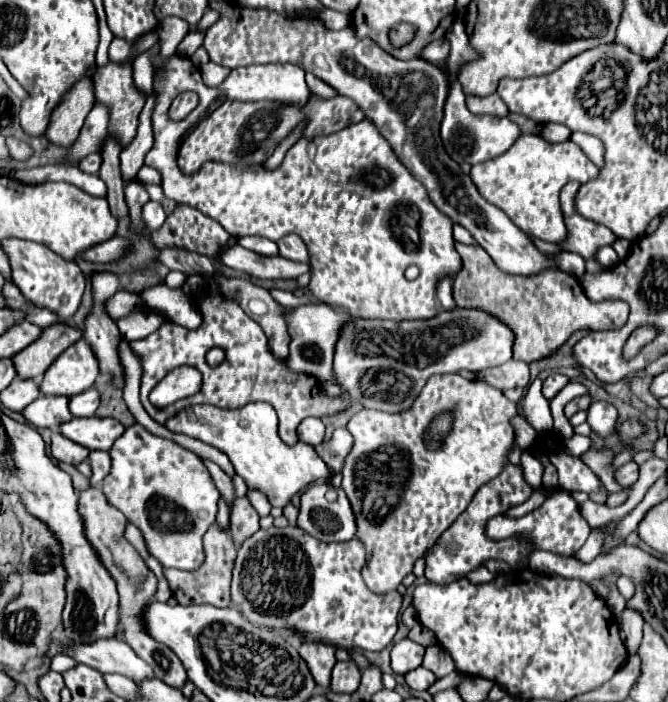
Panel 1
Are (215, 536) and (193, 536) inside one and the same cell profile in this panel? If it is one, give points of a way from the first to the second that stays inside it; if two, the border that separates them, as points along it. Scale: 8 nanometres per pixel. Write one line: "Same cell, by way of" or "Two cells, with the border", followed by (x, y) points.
Two cells, with the border (164, 569), (179, 569), (192, 572), (201, 568), (206, 558), (203, 536), (210, 528), (210, 525), (216, 521)

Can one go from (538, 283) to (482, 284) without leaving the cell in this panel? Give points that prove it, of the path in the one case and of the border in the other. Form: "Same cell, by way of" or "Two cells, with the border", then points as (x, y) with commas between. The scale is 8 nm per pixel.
Same cell, by way of (513, 291)

